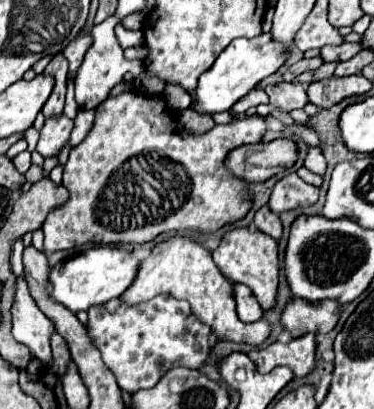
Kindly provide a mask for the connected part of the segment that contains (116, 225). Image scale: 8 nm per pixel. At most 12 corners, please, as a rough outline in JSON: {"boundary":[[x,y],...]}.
{"boundary":[[165,100],[95,108],[43,224],[47,254],[215,232],[249,116],[191,134]]}

